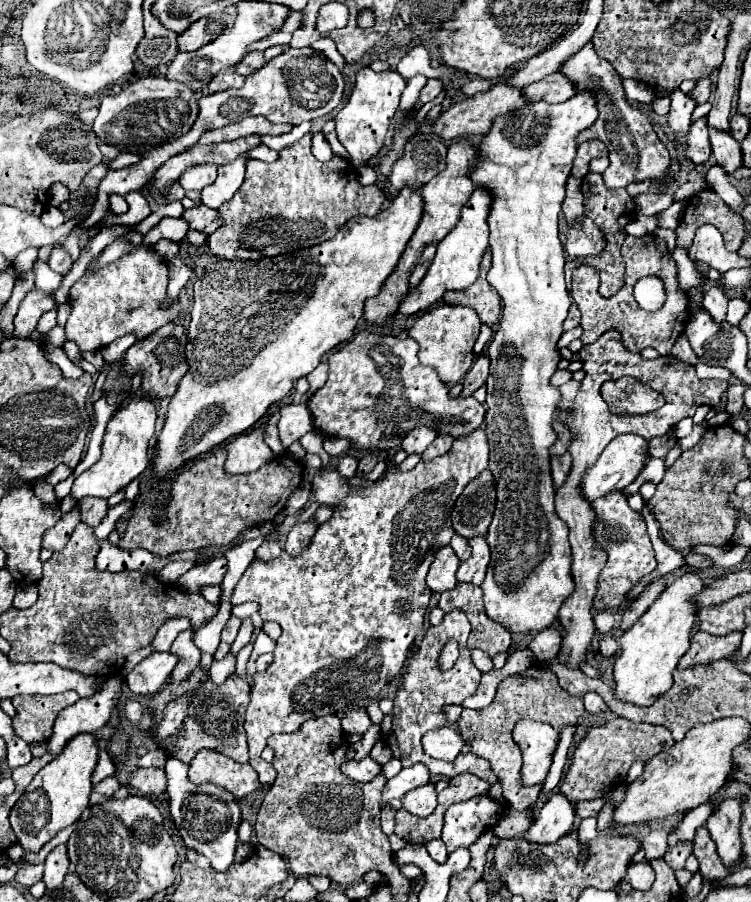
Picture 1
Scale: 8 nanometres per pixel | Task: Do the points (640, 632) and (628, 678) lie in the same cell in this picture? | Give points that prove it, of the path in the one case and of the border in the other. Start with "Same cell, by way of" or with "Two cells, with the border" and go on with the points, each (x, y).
Same cell, by way of (632, 655)

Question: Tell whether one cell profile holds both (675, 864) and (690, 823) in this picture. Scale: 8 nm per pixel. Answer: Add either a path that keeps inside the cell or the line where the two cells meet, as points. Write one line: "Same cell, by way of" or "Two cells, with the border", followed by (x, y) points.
Two cells, with the border (667, 851), (670, 851), (672, 848), (674, 848), (674, 846), (676, 846), (676, 844), (678, 844), (679, 842), (692, 843)

